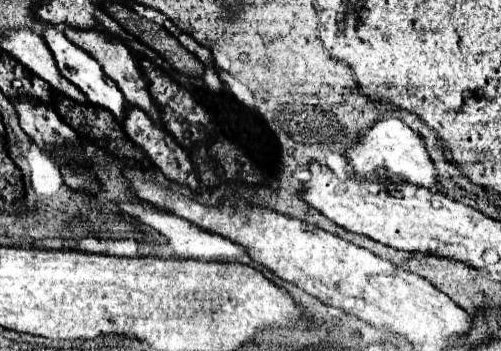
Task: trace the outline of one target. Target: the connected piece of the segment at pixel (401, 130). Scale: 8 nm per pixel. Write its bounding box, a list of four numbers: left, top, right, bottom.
[347,118,441,192]

